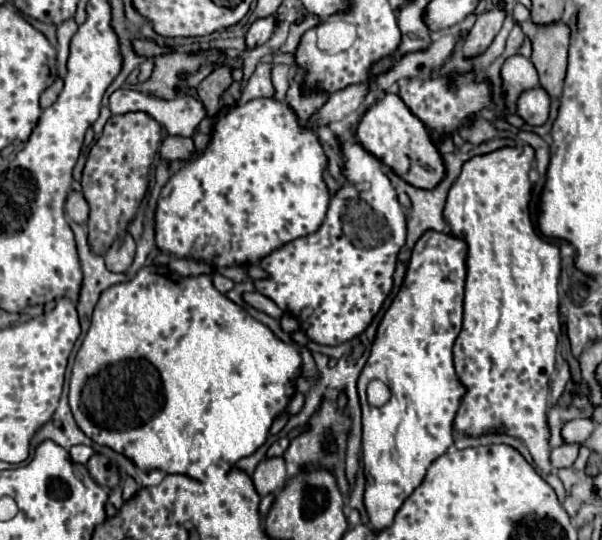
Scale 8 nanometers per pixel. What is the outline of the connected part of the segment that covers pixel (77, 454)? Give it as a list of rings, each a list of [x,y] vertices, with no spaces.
[[[74,445],[74,447],[70,449],[70,457],[72,457],[76,463],[82,463],[82,465],[86,465],[92,455],[94,455],[92,447],[86,447],[86,445]]]

